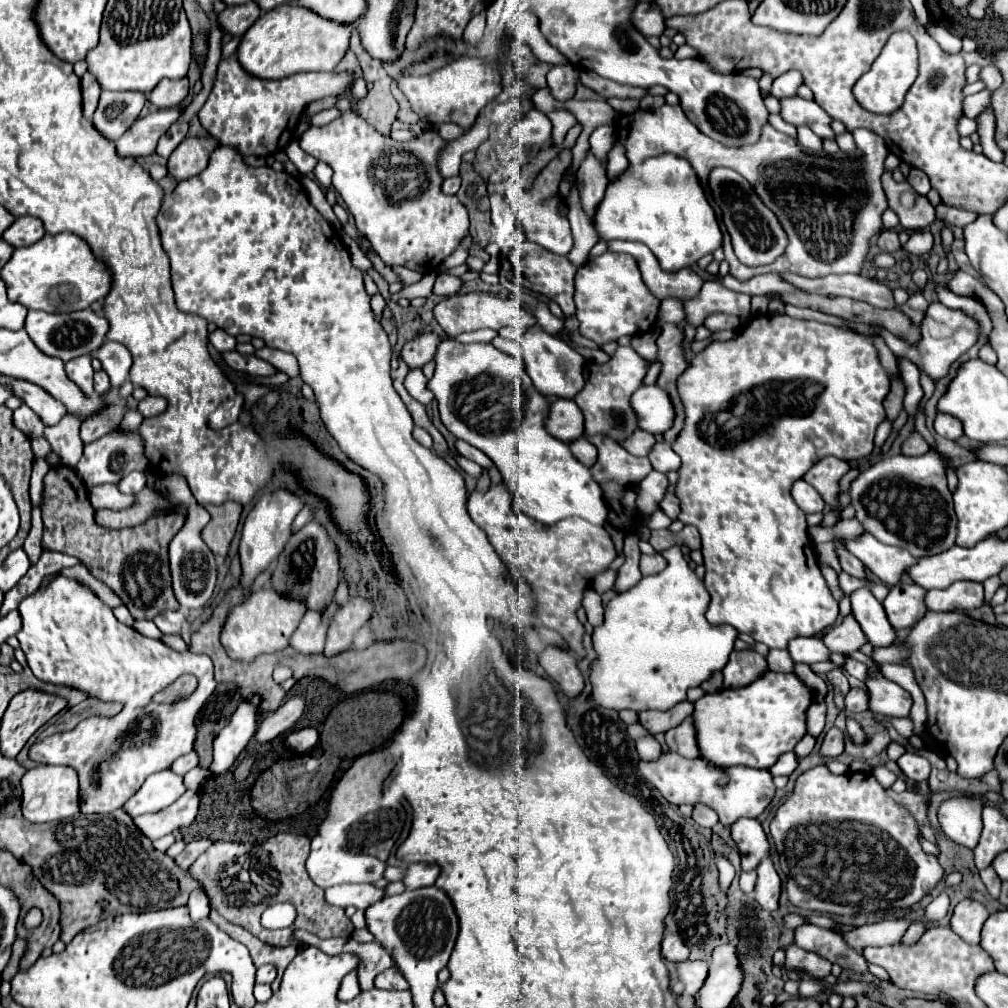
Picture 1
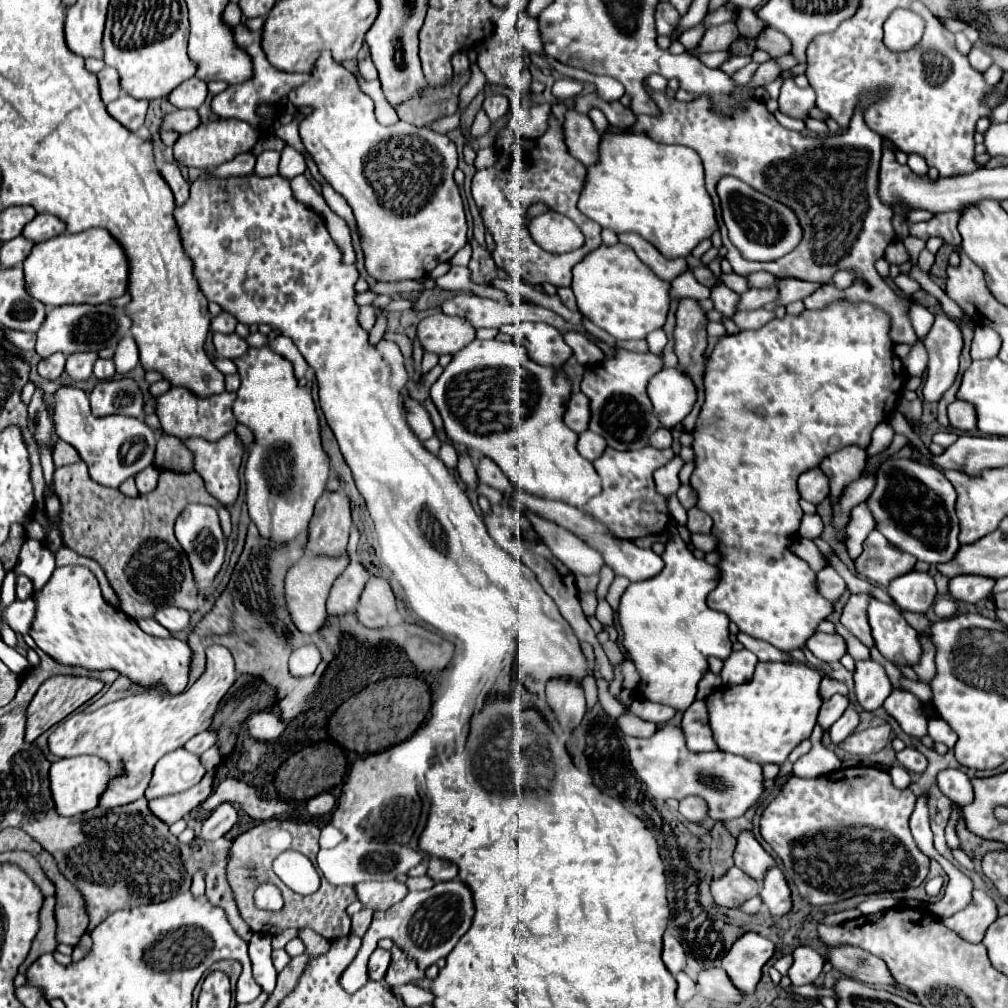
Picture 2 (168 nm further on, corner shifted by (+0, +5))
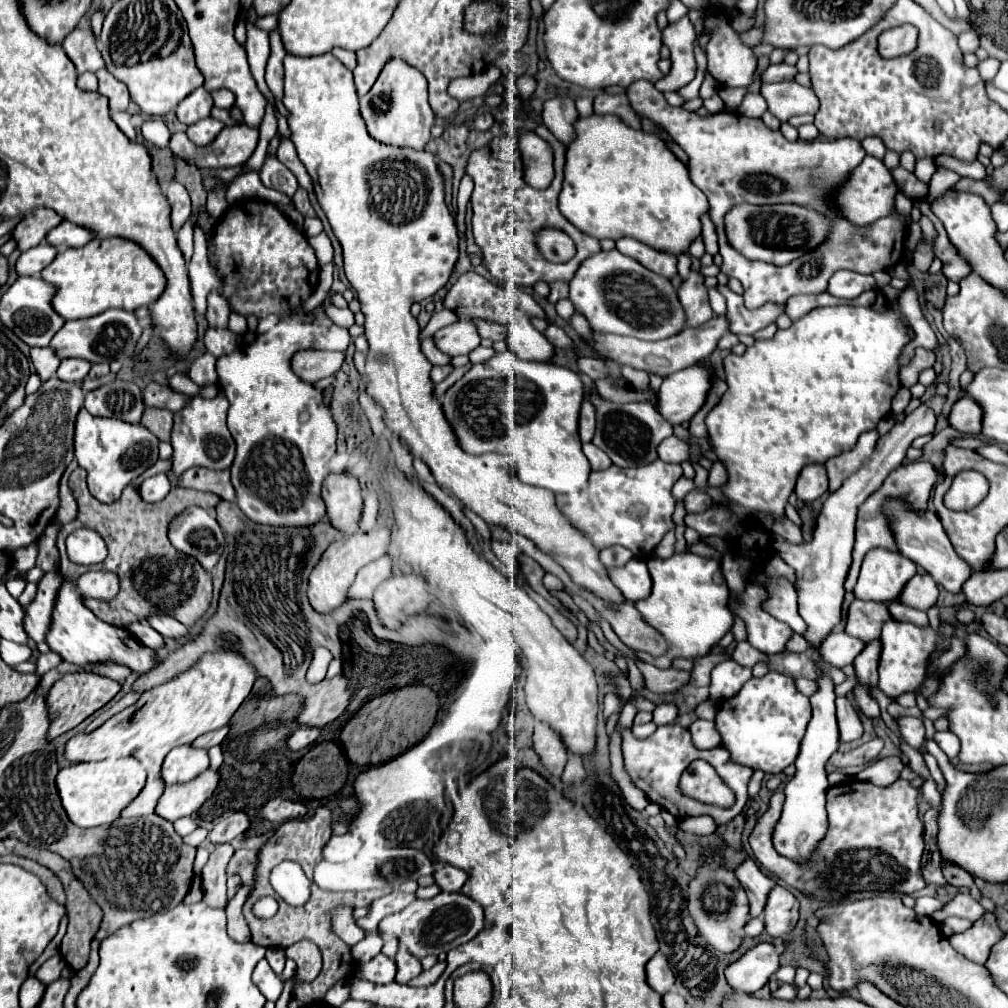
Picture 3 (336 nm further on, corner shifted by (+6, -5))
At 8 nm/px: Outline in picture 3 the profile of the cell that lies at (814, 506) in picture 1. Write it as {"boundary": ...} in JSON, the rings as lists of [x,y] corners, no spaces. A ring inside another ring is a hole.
{"boundary":[[[811,463],[807,467],[803,467],[803,471],[799,473],[797,485],[795,485],[795,493],[801,501],[813,501],[817,497],[821,497],[827,491],[827,471],[825,465],[819,463]]]}

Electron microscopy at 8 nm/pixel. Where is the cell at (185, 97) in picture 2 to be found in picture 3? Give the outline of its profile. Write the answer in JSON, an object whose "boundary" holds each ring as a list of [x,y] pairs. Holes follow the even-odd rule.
{"boundary":[[[199,87],[195,89],[187,99],[183,99],[177,107],[177,117],[181,123],[185,125],[193,125],[205,117],[211,115],[211,109],[213,109],[213,99],[211,99],[211,93],[205,91],[205,87]]]}

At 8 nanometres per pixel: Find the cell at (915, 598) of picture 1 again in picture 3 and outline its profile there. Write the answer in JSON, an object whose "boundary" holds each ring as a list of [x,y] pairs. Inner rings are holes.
{"boundary":[[[929,573],[923,575],[915,575],[903,589],[901,593],[901,603],[915,607],[915,609],[923,609],[927,611],[929,607],[933,607],[937,603],[939,597],[939,587],[935,583],[935,579]]]}

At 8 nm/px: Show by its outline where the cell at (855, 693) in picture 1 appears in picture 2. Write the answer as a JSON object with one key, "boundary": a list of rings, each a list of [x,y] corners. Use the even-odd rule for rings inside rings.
{"boundary":[[[873,659],[857,661],[855,697],[865,711],[875,711],[877,707],[881,707],[883,701],[891,695],[891,691],[893,685],[889,683],[885,669],[879,663],[875,663]]]}

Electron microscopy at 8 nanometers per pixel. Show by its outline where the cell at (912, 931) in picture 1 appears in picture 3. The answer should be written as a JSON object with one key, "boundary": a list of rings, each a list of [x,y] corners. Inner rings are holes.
{"boundary":[[[987,913],[983,919],[975,921],[971,929],[953,935],[949,941],[961,955],[971,959],[973,963],[985,965],[985,961],[989,959],[989,951],[993,949],[993,943],[997,943],[1003,935],[1005,933],[999,929],[995,917]]]}

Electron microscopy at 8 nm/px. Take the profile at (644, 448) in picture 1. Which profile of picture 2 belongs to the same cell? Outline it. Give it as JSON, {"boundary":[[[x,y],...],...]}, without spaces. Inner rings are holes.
{"boundary":[[[657,429],[653,435],[651,435],[651,441],[649,445],[655,447],[655,449],[669,449],[671,447],[671,441],[673,441],[673,435],[669,429]]]}

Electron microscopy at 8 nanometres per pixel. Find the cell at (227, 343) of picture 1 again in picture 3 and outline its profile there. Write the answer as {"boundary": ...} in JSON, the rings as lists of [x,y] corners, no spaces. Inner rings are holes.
{"boundary":[[[213,289],[207,297],[207,321],[211,327],[227,327],[229,303],[221,299],[221,291]]]}

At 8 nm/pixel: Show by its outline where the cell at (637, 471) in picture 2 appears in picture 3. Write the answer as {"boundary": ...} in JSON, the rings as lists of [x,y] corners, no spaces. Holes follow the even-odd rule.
{"boundary":[[[661,459],[635,469],[611,465],[605,471],[591,471],[589,483],[583,490],[554,495],[557,507],[593,541],[597,549],[621,545],[627,547],[635,559],[647,561],[653,557],[663,535],[675,529],[673,513],[677,501],[671,495],[671,487],[681,475],[681,465],[671,465]]]}

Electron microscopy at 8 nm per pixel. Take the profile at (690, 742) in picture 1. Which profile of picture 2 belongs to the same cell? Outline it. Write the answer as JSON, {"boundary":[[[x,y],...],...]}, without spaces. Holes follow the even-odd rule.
{"boundary":[[[705,701],[691,703],[691,707],[683,713],[681,729],[683,729],[685,741],[687,741],[687,749],[691,749],[693,753],[705,753],[705,751],[717,749],[709,721],[707,721]]]}

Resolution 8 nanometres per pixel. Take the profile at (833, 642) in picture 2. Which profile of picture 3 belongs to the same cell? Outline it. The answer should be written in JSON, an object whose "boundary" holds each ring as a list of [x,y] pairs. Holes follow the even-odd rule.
{"boundary":[[[841,631],[841,633],[831,633],[821,643],[819,653],[827,663],[831,663],[835,667],[845,667],[855,661],[855,657],[863,651],[863,647],[865,647],[865,643],[861,639],[851,637],[845,631]]]}

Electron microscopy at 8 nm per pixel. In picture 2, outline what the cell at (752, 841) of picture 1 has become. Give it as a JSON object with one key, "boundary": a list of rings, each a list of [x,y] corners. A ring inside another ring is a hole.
{"boundary":[[[743,831],[737,837],[737,849],[733,859],[739,869],[743,869],[747,875],[751,875],[757,881],[763,881],[765,871],[775,865],[773,857],[763,849],[763,845],[757,841],[753,831]]]}

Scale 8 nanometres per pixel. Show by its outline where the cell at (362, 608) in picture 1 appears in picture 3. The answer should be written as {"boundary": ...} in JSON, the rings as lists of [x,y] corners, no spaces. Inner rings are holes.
{"boundary":[[[403,573],[381,583],[373,595],[381,621],[395,629],[407,617],[421,613],[433,601],[433,593],[425,587],[425,577],[417,573]]]}

